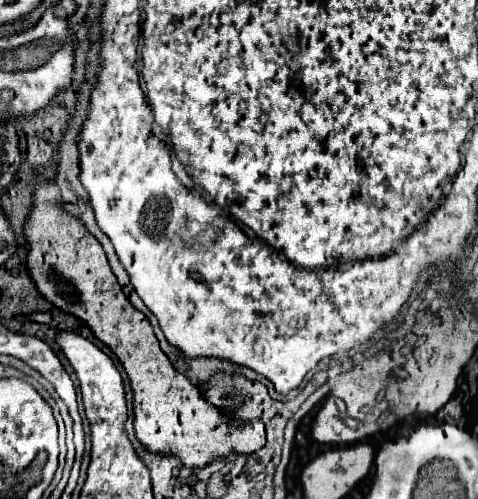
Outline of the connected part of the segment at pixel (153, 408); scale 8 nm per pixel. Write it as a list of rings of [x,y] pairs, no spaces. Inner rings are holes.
[[[40,178],[34,190],[32,208],[24,224],[24,236],[28,242],[26,268],[38,292],[48,302],[86,322],[94,336],[122,362],[134,392],[134,430],[138,442],[142,442],[142,446],[152,454],[180,458],[180,462],[192,470],[204,468],[216,458],[226,458],[230,452],[258,452],[266,444],[264,422],[260,418],[254,418],[252,422],[238,422],[224,416],[218,408],[204,400],[200,390],[184,374],[174,370],[168,356],[160,350],[148,318],[124,296],[100,242],[86,230],[80,218],[62,208],[56,182]],[[52,274],[74,284],[80,294],[80,304],[70,304],[58,294]]]

